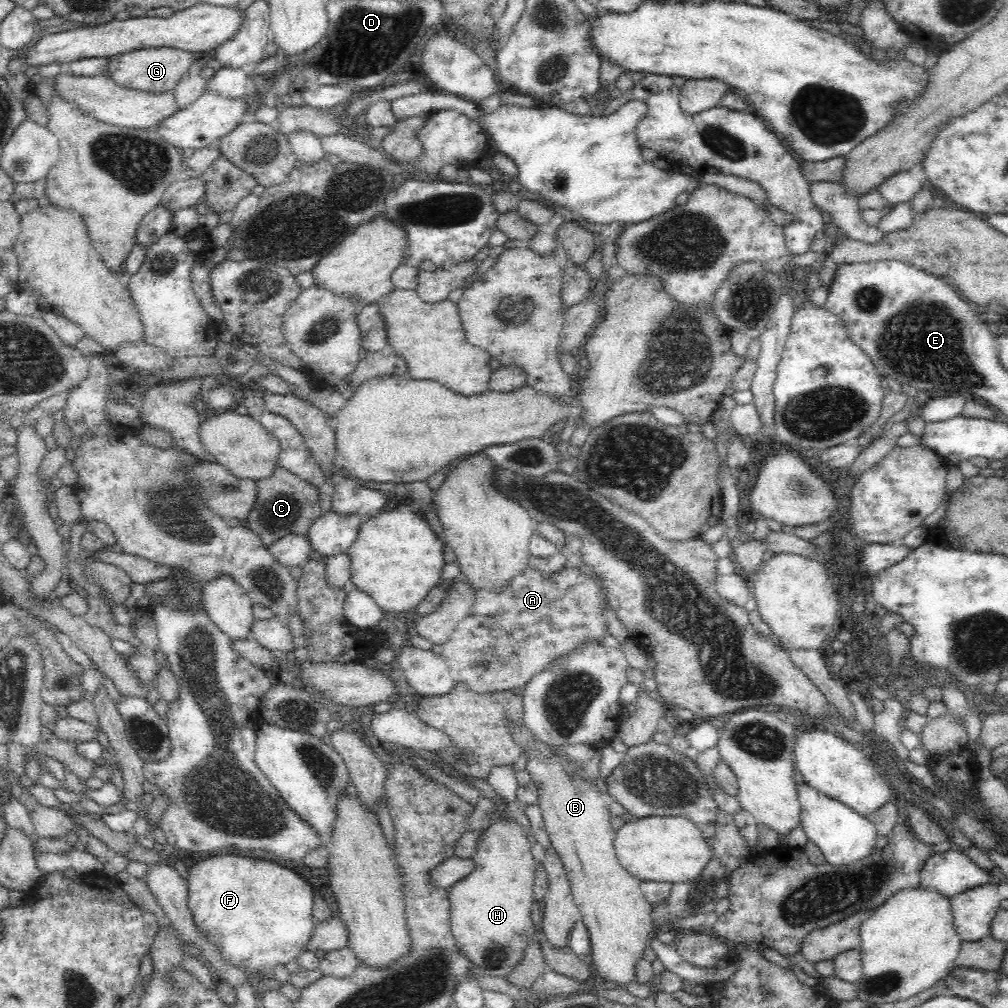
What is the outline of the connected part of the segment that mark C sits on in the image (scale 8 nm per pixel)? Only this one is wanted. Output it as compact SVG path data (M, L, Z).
M276 466L272 476L253 481L255 499L244 526L254 532L264 546L268 547L289 535L306 536L314 521L322 517L318 503L319 491L285 468Z

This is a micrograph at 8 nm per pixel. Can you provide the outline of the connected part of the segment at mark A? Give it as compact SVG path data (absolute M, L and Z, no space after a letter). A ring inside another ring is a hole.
M529 568L513 581L508 589L500 593L479 591L468 616L459 622L450 638L442 645L441 656L456 683L464 683L476 693L494 691L521 691L522 687L536 674L536 670L548 666L558 656L566 656L581 647L587 640L601 642L603 634L608 634L602 608L601 593L590 577L590 571L565 569L561 574L546 579Z

